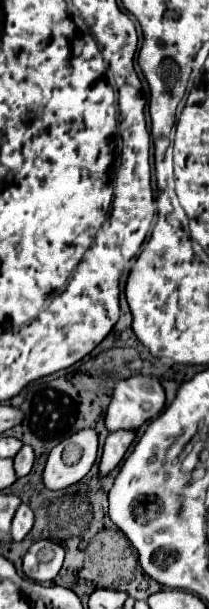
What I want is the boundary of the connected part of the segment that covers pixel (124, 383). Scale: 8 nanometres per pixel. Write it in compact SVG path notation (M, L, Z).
M131 376L117 382L111 402L105 410L105 426L109 432L135 432L147 420L155 418L165 404L165 392L157 378Z

